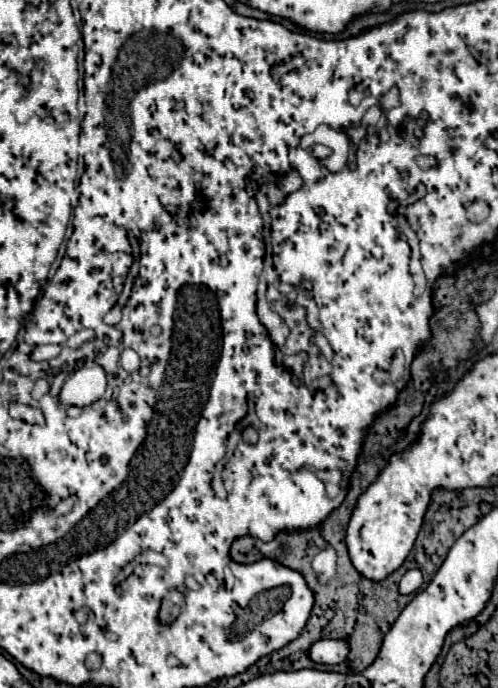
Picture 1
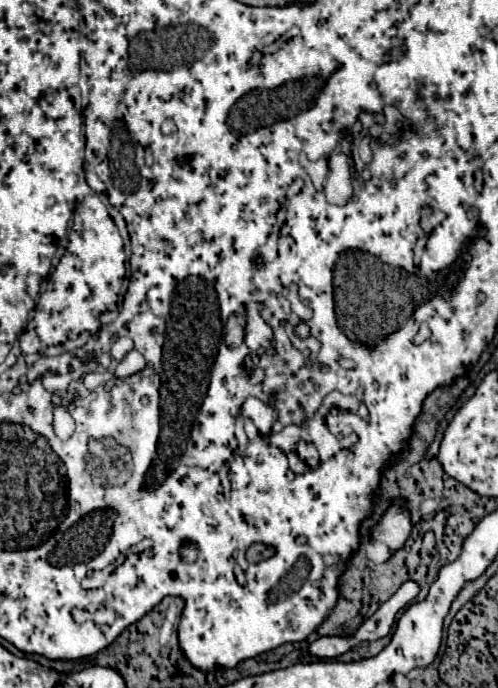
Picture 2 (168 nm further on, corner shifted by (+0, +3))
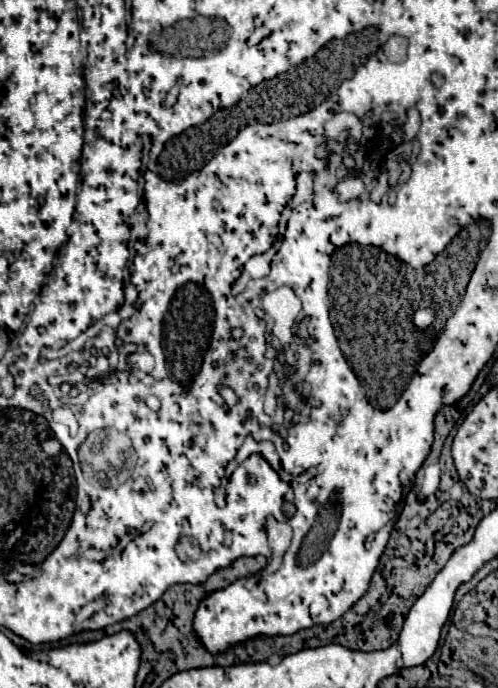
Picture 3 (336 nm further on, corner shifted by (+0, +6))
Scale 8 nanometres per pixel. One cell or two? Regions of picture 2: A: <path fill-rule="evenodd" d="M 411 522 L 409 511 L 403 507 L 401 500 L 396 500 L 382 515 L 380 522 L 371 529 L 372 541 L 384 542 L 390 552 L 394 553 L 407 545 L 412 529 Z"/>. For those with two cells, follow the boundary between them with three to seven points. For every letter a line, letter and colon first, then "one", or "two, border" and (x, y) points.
A: one

